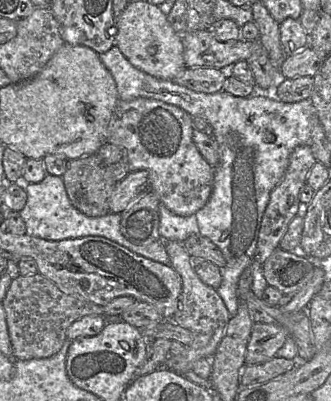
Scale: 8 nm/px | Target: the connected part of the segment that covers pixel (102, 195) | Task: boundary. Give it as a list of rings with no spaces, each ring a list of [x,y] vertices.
[[[95,153],[69,160],[62,175],[71,204],[90,217],[110,213],[109,198],[116,181]]]

